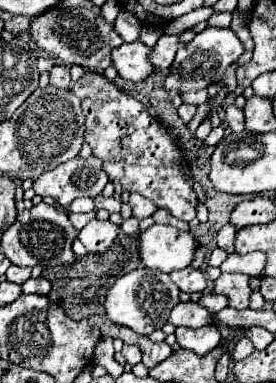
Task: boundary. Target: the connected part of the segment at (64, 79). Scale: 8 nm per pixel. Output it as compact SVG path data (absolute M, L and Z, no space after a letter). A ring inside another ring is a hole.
M53 66L49 72L49 84L53 88L69 88L71 86L69 68L67 66Z

